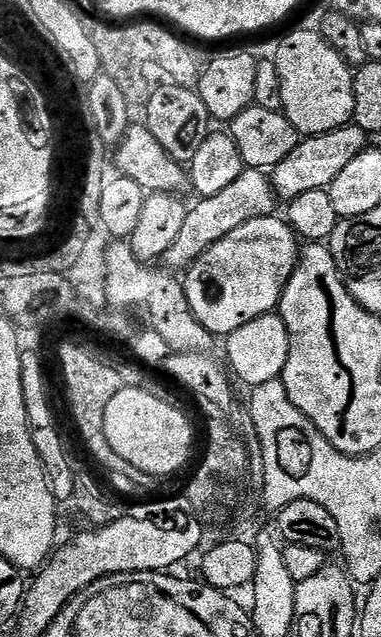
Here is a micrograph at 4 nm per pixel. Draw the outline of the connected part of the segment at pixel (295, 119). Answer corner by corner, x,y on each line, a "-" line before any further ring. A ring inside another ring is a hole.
314,28
291,33
273,54
281,75
281,112
301,135
316,137
348,124
355,115
355,79
347,65

